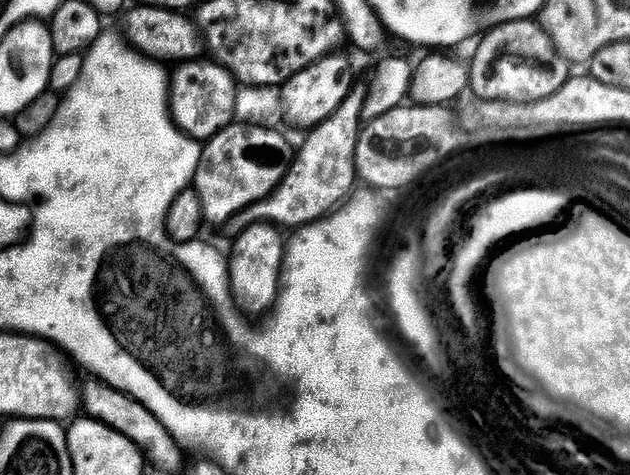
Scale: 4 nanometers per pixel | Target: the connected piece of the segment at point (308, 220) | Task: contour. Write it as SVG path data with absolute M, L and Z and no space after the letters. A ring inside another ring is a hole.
M355 84L344 99L344 103L340 103L338 110L328 120L310 129L314 137L326 137L326 141L318 141L318 145L322 145L326 153L318 153L318 157L306 157L306 153L298 149L296 156L291 160L290 168L286 171L286 177L275 187L274 192L264 200L240 210L236 215L232 215L232 219L226 221L224 232L227 233L227 238L239 237L243 231L253 225L267 223L275 227L310 225L313 221L321 221L329 217L346 201L344 199L349 195L350 188L354 183L356 184L354 161L359 133L362 132L364 126L362 109L366 106L367 92L365 84L363 86ZM310 161L322 161L322 169L326 169L326 185L330 185L330 201L326 201L326 193L322 193L322 197L310 197L310 181L302 181L302 165L310 169ZM302 193L306 193L306 197L302 197Z

